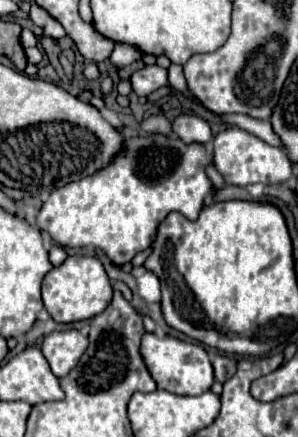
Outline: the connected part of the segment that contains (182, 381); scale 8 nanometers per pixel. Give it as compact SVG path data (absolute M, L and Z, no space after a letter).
M146 332L142 336L140 352L142 352L142 358L144 358L152 378L156 380L158 388L164 388L164 390L168 390L172 394L180 394L180 396L198 396L198 394L208 392L214 384L214 370L208 360L208 354L202 346L188 344L178 338L162 340L156 334Z

